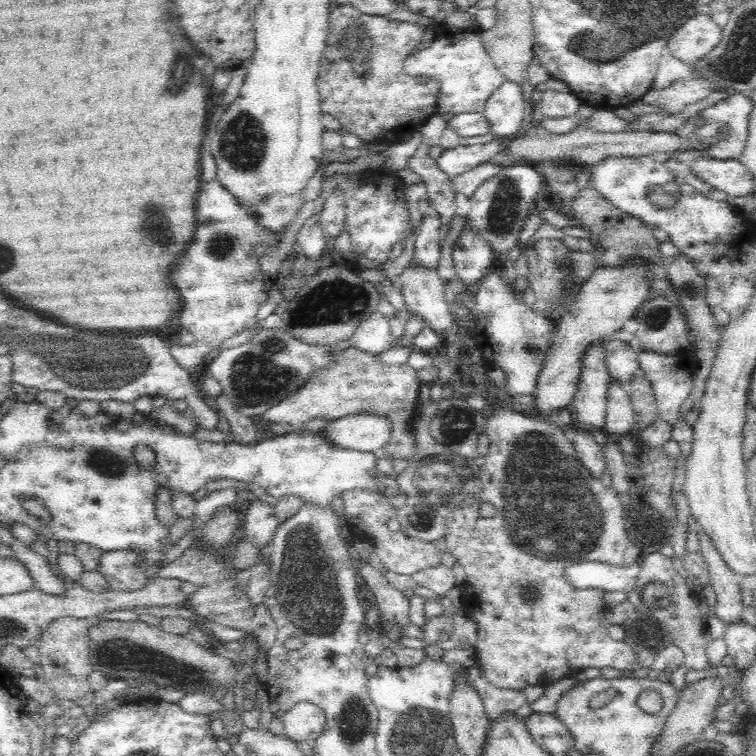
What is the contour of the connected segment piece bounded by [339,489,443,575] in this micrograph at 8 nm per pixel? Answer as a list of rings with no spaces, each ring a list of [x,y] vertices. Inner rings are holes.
[[[346,490],[340,495],[344,499],[342,514],[346,517],[348,529],[352,533],[352,540],[366,541],[373,544],[373,551],[386,570],[396,574],[412,575],[428,567],[442,565],[442,547],[440,544],[428,543],[406,534],[391,532],[387,528],[390,519],[395,519],[397,510],[392,507],[391,500],[377,491]]]

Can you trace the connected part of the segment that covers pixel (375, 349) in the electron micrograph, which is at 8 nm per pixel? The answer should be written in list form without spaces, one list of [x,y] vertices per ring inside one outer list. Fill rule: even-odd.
[[[377,308],[374,309],[354,331],[349,343],[352,347],[371,355],[390,350],[394,346],[394,335],[388,317],[380,313]]]

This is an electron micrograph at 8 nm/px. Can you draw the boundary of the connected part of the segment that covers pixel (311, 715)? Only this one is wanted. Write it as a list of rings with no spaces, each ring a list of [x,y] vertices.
[[[298,703],[282,716],[282,736],[304,747],[315,742],[326,724],[324,711],[312,703]]]

